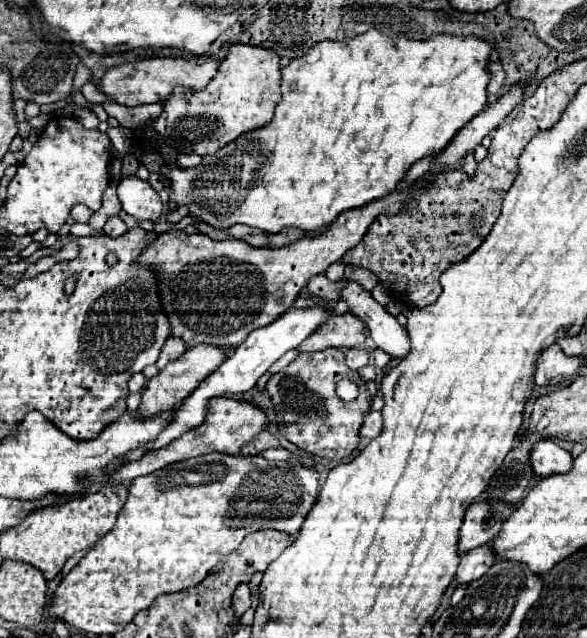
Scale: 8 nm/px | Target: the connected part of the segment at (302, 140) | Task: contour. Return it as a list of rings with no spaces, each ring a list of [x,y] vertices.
[[[369,30],[365,34],[345,38],[345,40],[323,40],[315,46],[311,46],[301,58],[295,58],[289,66],[281,68],[283,80],[281,80],[281,102],[275,110],[275,120],[267,128],[259,128],[255,132],[239,136],[235,142],[223,146],[211,156],[203,156],[203,162],[195,168],[187,170],[171,170],[163,164],[163,174],[171,180],[171,194],[169,194],[169,208],[177,208],[181,204],[189,206],[189,214],[193,218],[199,218],[201,222],[213,226],[213,228],[229,228],[233,224],[247,224],[251,228],[263,230],[263,232],[281,232],[281,228],[299,228],[305,232],[319,230],[345,210],[365,206],[377,198],[387,196],[397,188],[397,182],[407,172],[407,168],[425,158],[441,152],[447,142],[487,104],[487,84],[491,78],[489,62],[491,54],[495,52],[495,46],[491,42],[485,42],[477,36],[453,36],[453,34],[435,34],[427,40],[409,40],[405,36],[393,40],[379,30]]]

